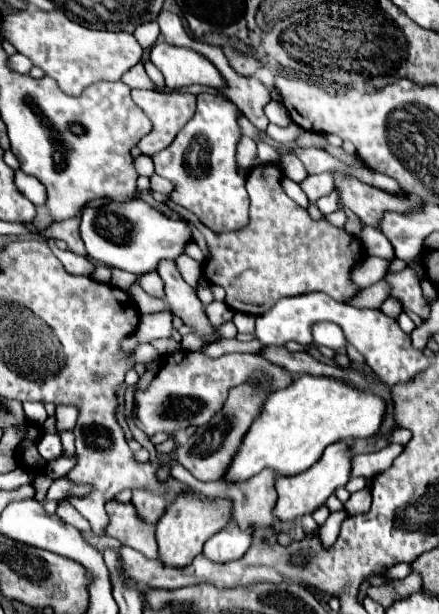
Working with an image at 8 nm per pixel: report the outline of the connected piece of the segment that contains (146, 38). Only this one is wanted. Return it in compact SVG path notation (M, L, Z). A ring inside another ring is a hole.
M145 23L145 25L139 25L139 27L135 29L133 35L135 35L135 39L139 41L139 45L141 45L143 49L153 47L155 41L157 41L157 37L159 37L159 25L157 25L157 23Z

